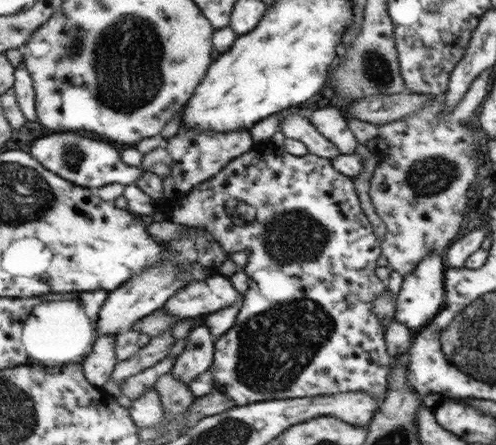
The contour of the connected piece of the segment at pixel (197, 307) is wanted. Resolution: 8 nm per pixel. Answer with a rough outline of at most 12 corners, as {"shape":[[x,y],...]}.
{"shape":[[219,273],[188,283],[162,309],[177,320],[218,312],[242,299]]}

